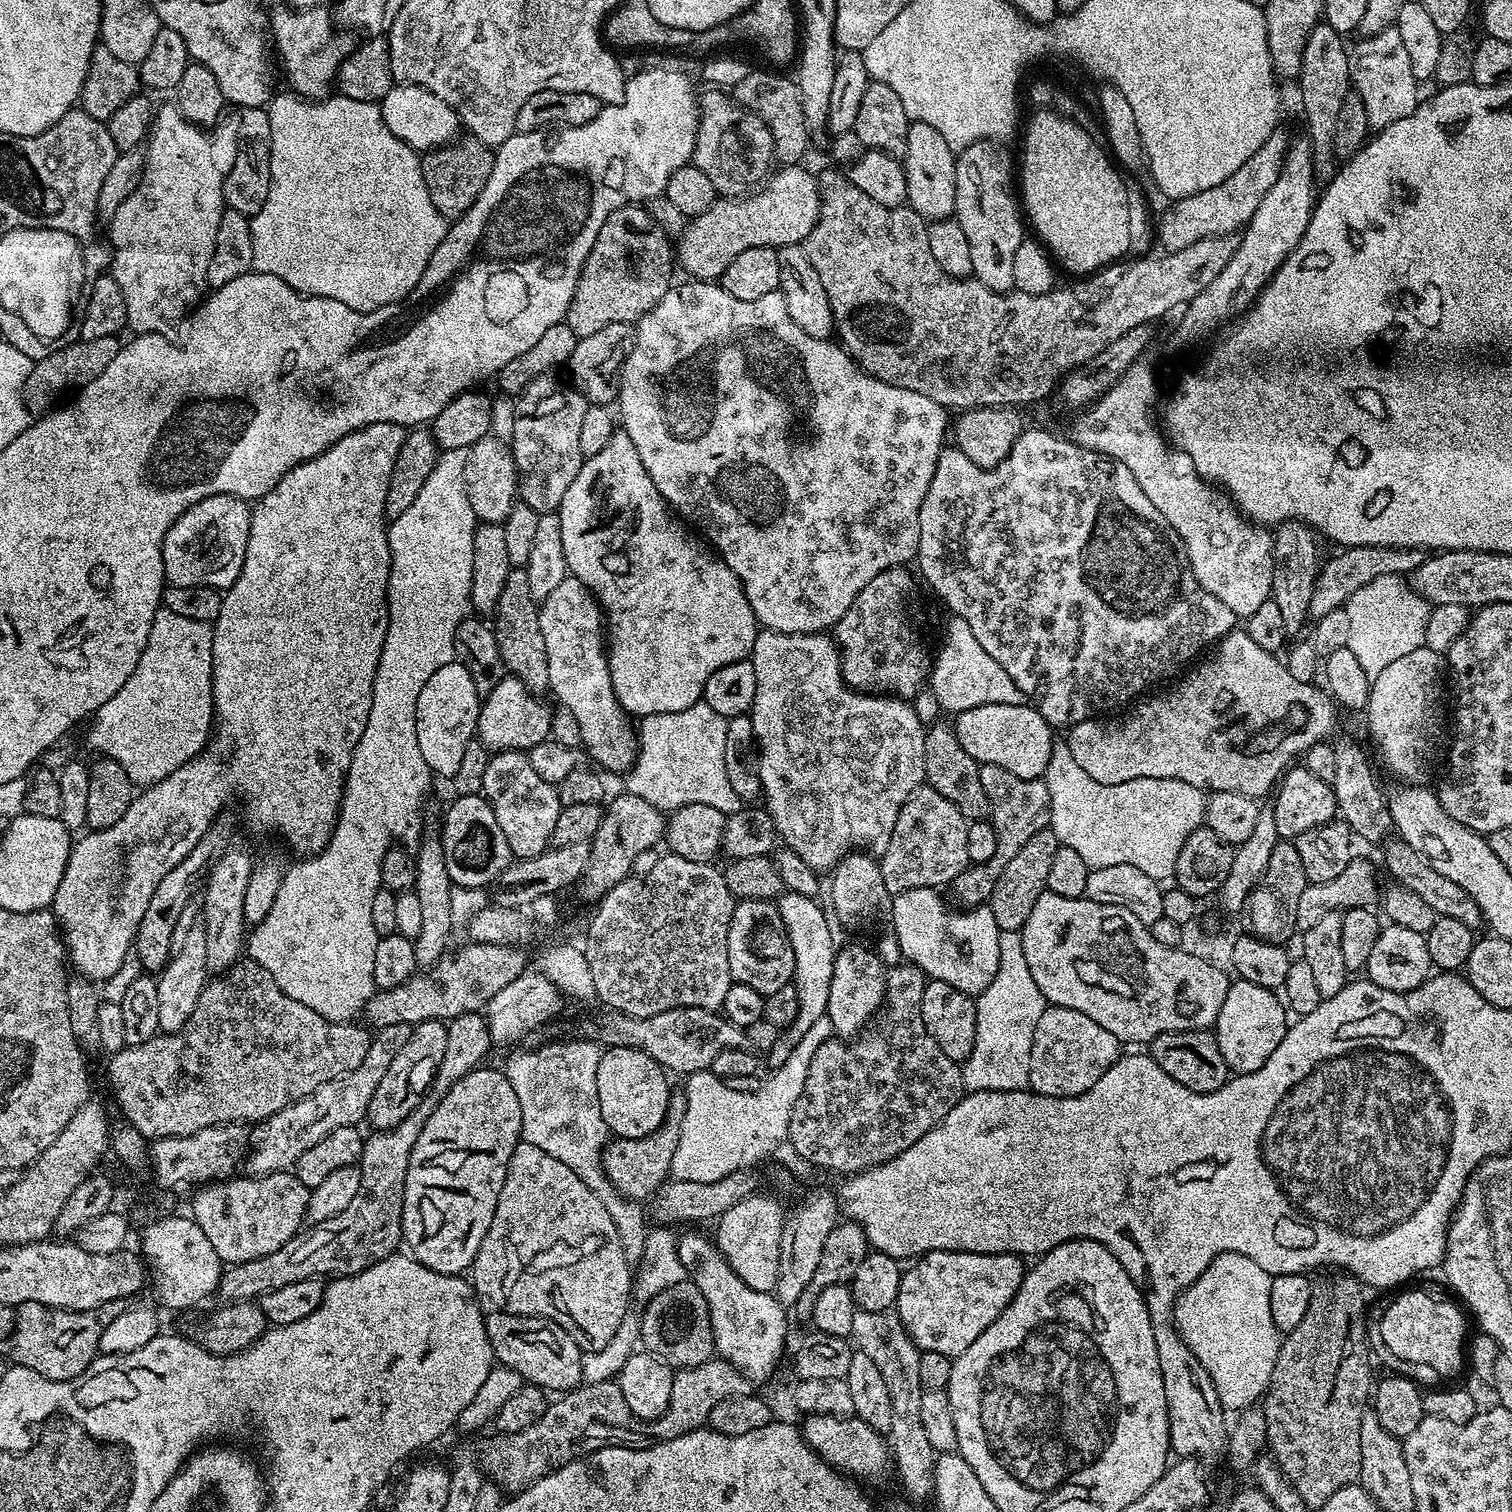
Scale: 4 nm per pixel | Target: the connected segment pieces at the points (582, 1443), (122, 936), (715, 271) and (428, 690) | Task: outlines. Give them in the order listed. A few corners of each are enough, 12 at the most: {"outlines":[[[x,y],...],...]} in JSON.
{"outlines":[[[713,1358],[672,1377],[640,1420],[615,1379],[581,1383],[478,1455],[505,1493],[603,1448],[650,1448],[703,1428],[754,1384]],[[140,804],[72,845],[50,908],[107,982],[158,882],[198,844]],[[781,167],[720,198],[675,245],[692,280],[745,250],[800,244],[820,217],[816,176]],[[464,664],[418,694],[416,729],[433,777],[458,774],[482,698]]]}

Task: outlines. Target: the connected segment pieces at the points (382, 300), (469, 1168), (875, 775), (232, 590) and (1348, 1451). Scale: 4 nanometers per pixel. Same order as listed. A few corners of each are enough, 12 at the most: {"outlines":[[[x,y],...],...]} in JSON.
{"outlines":[[[277,91],[253,269],[373,312],[450,227],[379,103]],[[475,1068],[406,1170],[403,1243],[447,1276],[490,1230],[522,1106]],[[757,631],[762,800],[818,874],[925,783],[907,699],[831,635]],[[378,422],[252,508],[192,824],[330,842],[388,629]],[[1313,1283],[1262,1411],[1310,1510],[1359,1481],[1365,1289]]]}

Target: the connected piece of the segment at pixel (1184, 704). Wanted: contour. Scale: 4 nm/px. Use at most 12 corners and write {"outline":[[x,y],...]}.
{"outline":[[1226,633],[1120,721],[1066,736],[1103,784],[1269,795],[1338,708]]}

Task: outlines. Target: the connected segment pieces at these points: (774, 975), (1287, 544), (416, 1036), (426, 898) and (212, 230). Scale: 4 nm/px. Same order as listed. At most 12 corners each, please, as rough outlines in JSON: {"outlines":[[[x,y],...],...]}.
{"outlines":[[[741,900],[726,942],[733,981],[763,997],[792,983],[794,950],[770,900]],[[1302,520],[1272,536],[1272,595],[1296,638],[1322,557]],[[448,1025],[413,1027],[370,1099],[373,1129],[398,1126],[429,1095]],[[439,835],[415,851],[422,931],[417,969],[448,955],[458,924]],[[155,109],[110,221],[133,333],[205,299],[235,127]]]}

